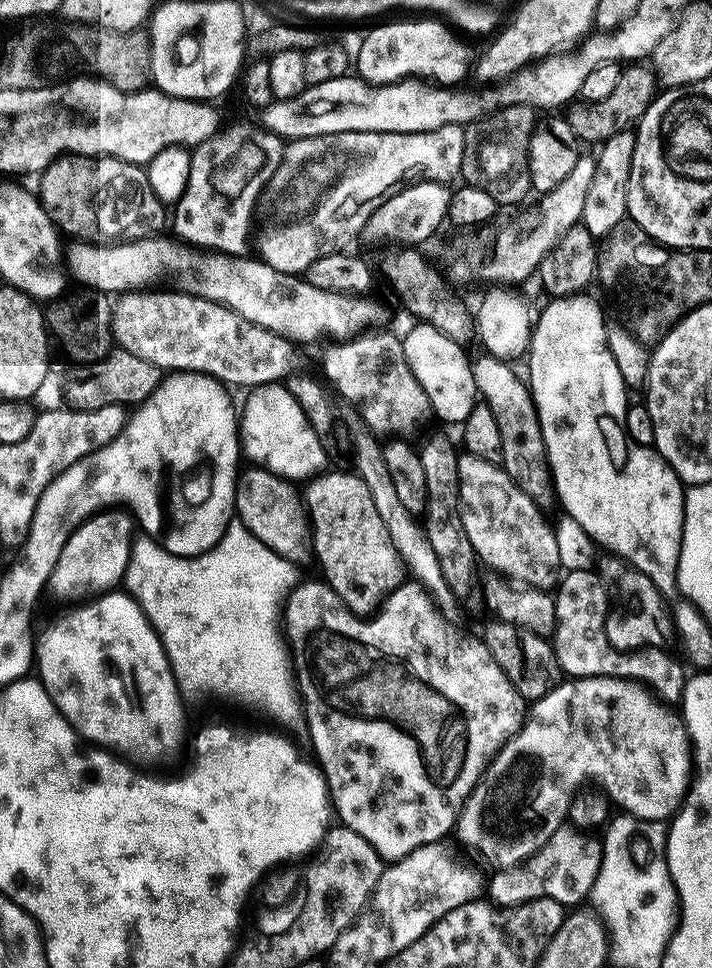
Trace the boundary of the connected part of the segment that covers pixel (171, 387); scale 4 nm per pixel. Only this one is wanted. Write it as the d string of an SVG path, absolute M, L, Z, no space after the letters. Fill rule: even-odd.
M172 372L161 379L160 385L150 394L150 398L143 400L135 409L136 412L127 417L122 431L115 436L106 446L102 446L96 452L88 456L90 462L90 478L95 478L96 486L102 488L102 496L108 499L109 503L121 500L123 507L134 517L139 531L145 536L152 537L153 540L160 541L162 547L175 556L201 556L203 552L209 552L226 534L226 526L233 523L236 511L236 477L238 467L236 463L242 459L242 437L238 431L238 408L232 405L232 400L228 397L229 389L220 381L207 376L201 372Z

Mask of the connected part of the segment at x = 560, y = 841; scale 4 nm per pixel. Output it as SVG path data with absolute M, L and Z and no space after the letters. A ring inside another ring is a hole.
M571 826L559 828L550 842L546 842L542 850L535 852L523 864L493 871L492 881L486 884L487 899L501 908L516 908L538 898L554 898L565 906L576 906L587 901L598 878L602 844L599 839L587 840L584 836L587 835Z

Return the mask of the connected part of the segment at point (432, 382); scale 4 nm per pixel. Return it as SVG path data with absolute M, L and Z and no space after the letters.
M416 322L413 325L402 336L404 353L414 378L418 378L418 386L426 390L431 415L436 415L448 424L463 425L464 419L478 402L470 358L464 354L465 349L458 342L446 338L446 334L442 334L434 326L427 322Z

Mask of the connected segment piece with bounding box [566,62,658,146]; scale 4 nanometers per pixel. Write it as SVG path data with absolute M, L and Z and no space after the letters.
M632 62L621 71L618 86L602 102L586 104L576 102L567 109L566 119L572 127L577 141L593 146L610 139L614 134L627 132L639 121L641 114L650 106L650 102L658 95L658 77L651 67L644 62Z

